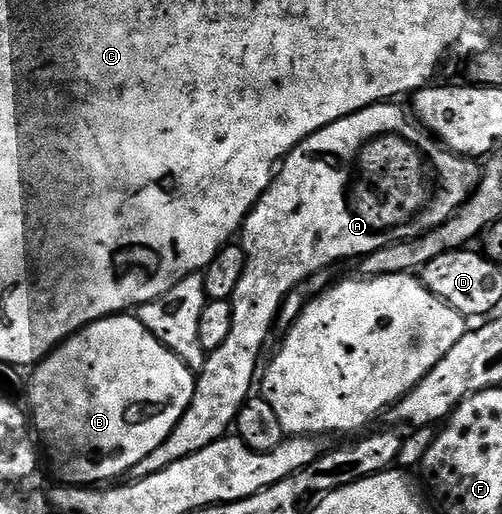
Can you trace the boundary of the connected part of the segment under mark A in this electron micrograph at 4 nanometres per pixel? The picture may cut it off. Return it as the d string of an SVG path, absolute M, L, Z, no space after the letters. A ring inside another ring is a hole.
M391 101L375 102L342 120L334 120L334 124L326 124L326 128L302 140L280 163L270 188L266 188L264 195L254 204L242 227L246 268L230 299L234 325L230 327L222 348L211 351L204 366L196 374L194 400L190 400L190 408L186 408L182 420L178 420L174 432L166 436L163 444L154 448L154 452L150 452L146 460L138 460L138 464L134 464L130 472L131 481L137 482L146 476L154 476L154 472L170 468L174 460L186 460L186 456L194 456L194 452L210 448L210 444L225 437L233 429L238 412L253 393L252 381L255 378L257 381L258 371L261 369L260 357L263 356L264 345L272 334L272 325L277 325L282 304L294 287L319 270L335 267L335 262L340 262L343 258L360 260L386 244L399 242L401 238L411 238L410 220L418 220L420 234L422 224L443 223L438 198L438 168L442 170L442 174L446 174L446 156L436 148L428 154L424 146L412 140L412 136L416 136L418 140L424 127L405 107L404 111L396 105L400 104L393 104Z

